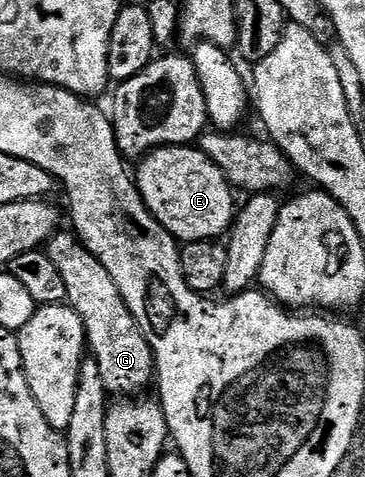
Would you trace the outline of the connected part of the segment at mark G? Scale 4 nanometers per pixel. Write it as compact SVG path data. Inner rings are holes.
M67 233L53 234L46 243L46 253L50 260L54 260L54 268L62 272L62 280L66 280L67 305L74 307L78 316L82 316L84 330L88 334L87 349L100 365L102 381L109 395L143 395L144 389L153 385L156 373L156 356L152 353L152 345L134 320L130 308L126 308L126 300L122 300L122 292L118 292L114 276L102 268L102 264L84 247L75 233Z

